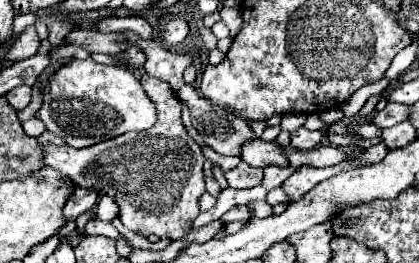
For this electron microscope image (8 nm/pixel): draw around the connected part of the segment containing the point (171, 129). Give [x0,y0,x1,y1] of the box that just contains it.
[42,75,204,239]

